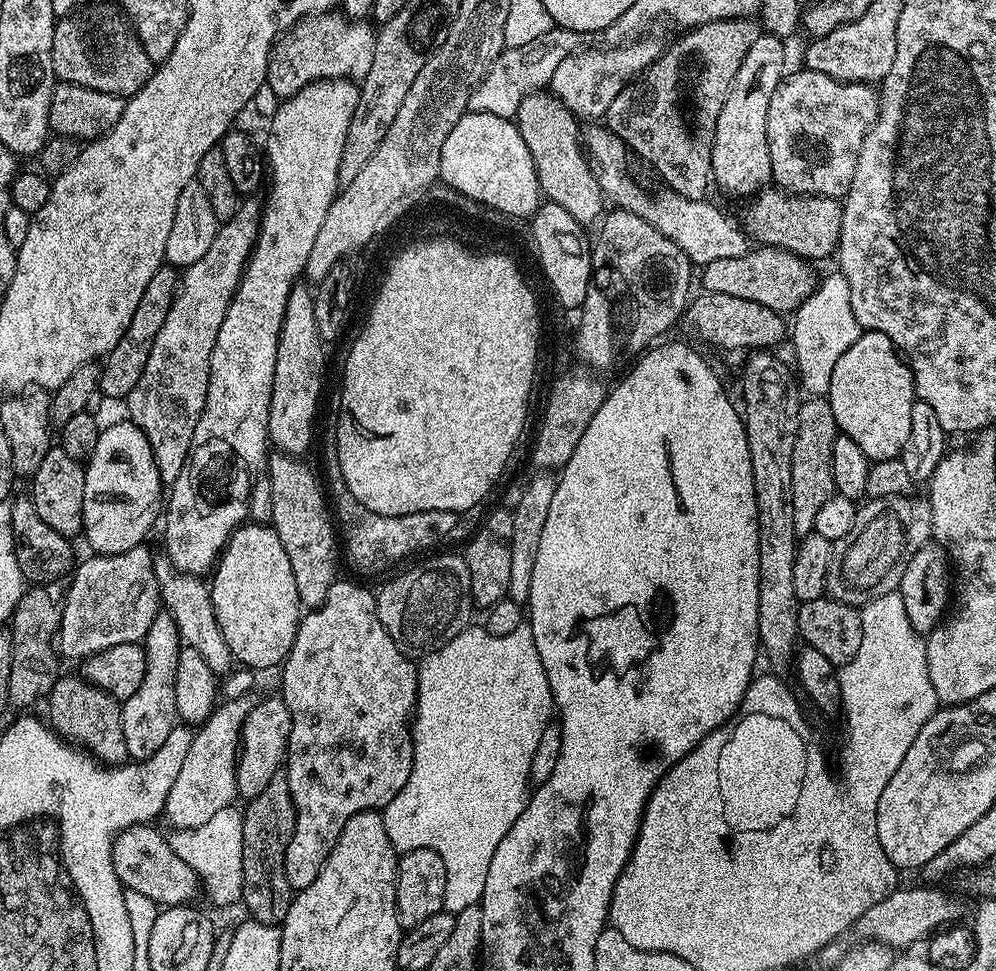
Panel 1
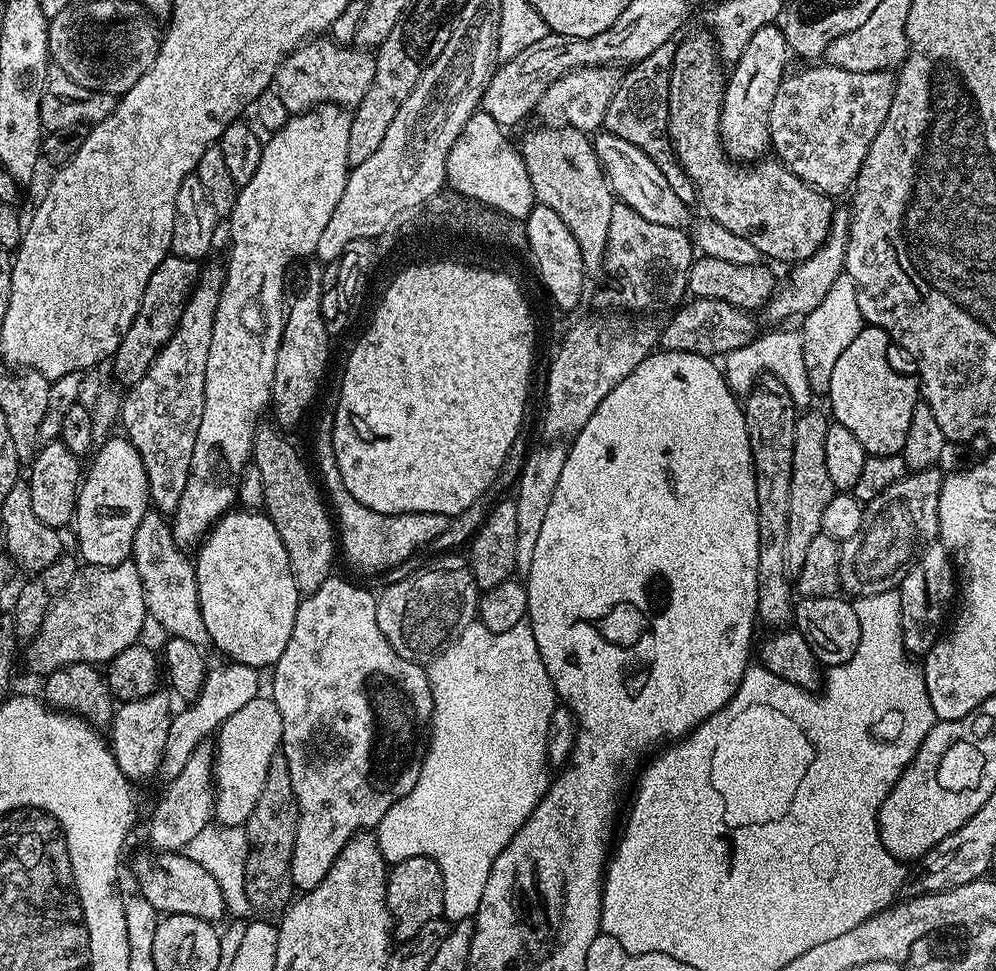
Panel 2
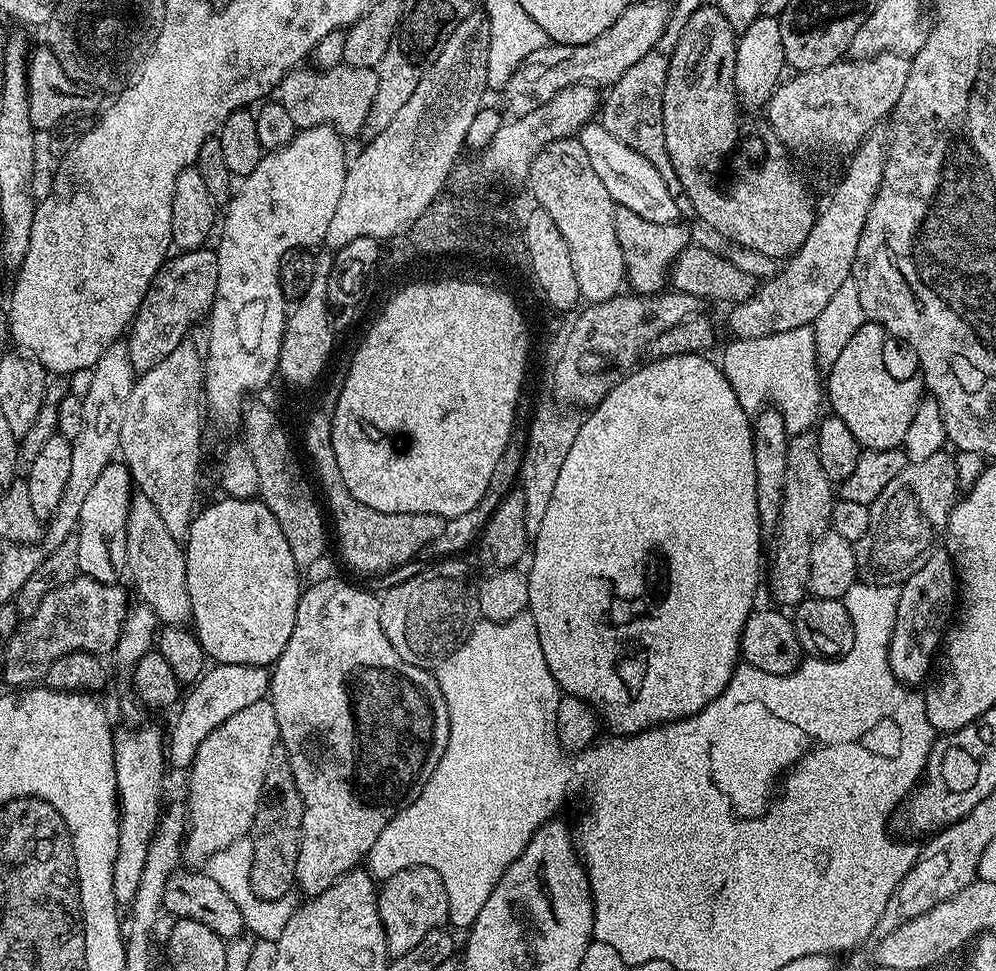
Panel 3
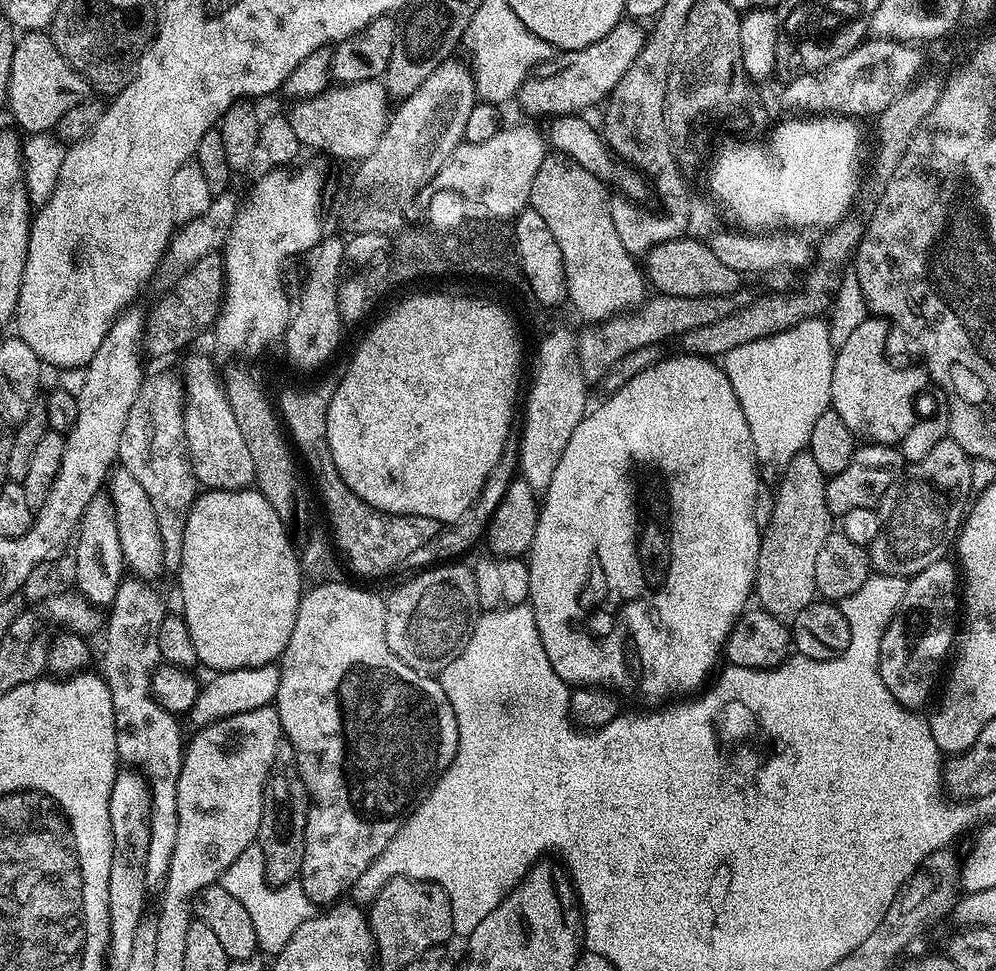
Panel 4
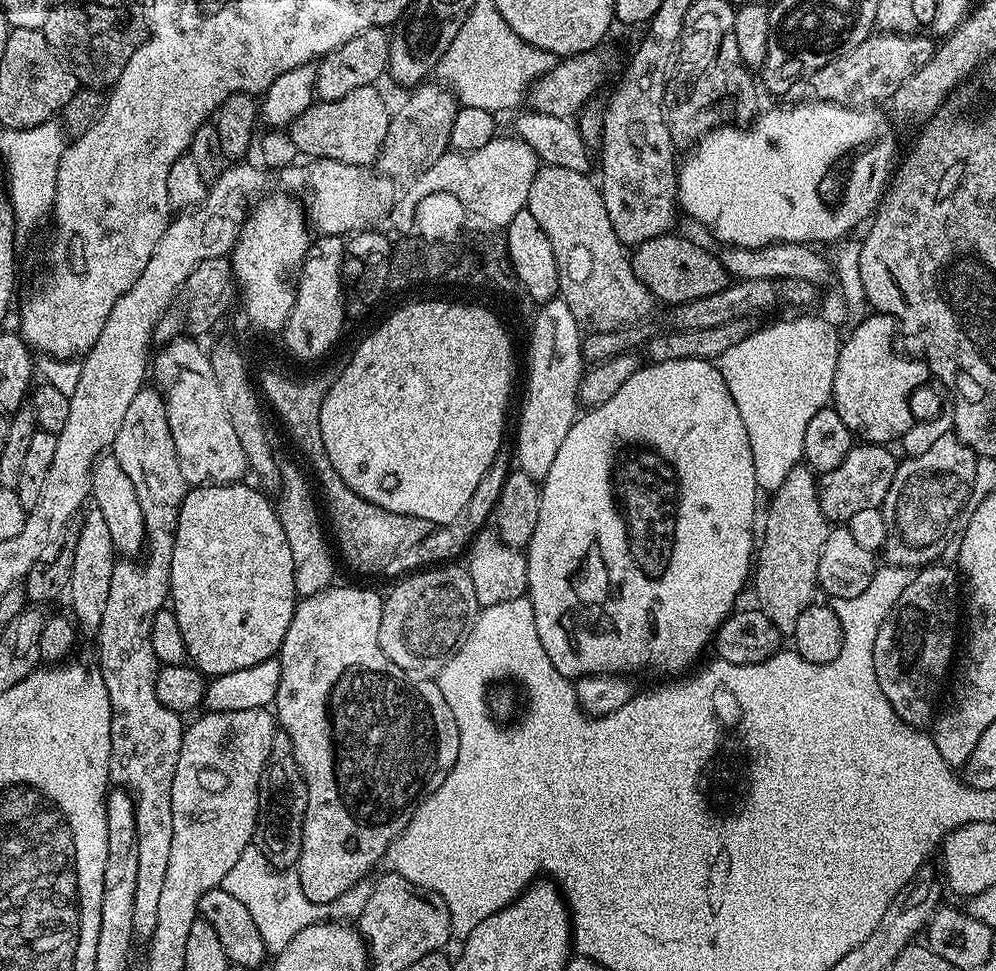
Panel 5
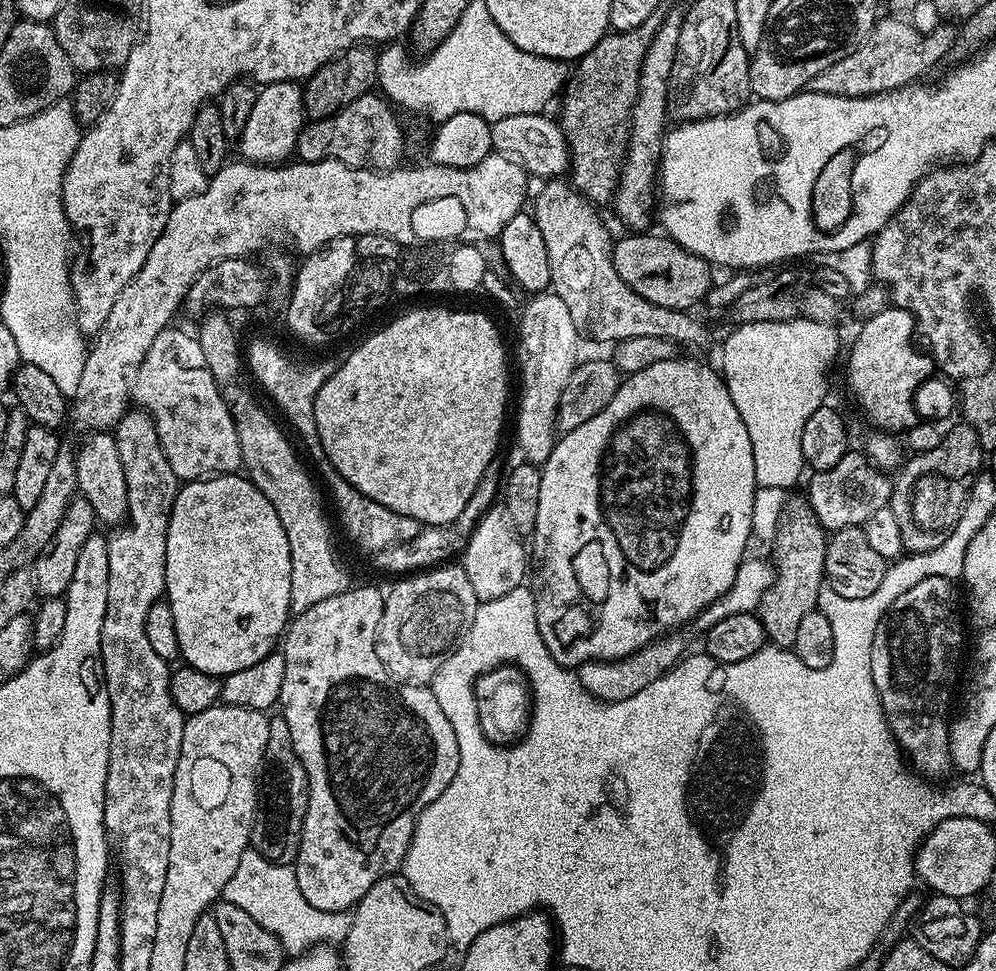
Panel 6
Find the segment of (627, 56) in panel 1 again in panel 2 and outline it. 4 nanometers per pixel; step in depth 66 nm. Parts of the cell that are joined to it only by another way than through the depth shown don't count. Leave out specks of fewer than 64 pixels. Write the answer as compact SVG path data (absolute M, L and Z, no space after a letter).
M616 66L576 68L567 72L546 90L546 94L542 94L536 104L535 115L540 116L539 123L550 128L577 128L580 132L595 133L604 123L610 98L614 98L618 90L621 75L621 69Z

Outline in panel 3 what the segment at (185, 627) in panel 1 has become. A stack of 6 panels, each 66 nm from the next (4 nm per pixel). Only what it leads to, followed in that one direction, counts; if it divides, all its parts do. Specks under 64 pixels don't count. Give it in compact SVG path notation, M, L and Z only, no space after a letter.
M133 495L126 522L126 550L122 560L128 563L128 572L136 583L136 592L141 601L154 610L161 625L184 624L192 619L190 596L186 590L186 564L181 543L166 530L162 514L154 507L150 498Z

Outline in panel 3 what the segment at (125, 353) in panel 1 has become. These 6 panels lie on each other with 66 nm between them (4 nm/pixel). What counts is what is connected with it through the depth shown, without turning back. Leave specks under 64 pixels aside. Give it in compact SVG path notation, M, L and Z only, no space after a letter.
M205 246L169 255L152 279L152 285L146 290L140 309L126 333L133 373L139 374L158 366L170 350L177 348L189 335L188 331L211 313L217 290L218 258L215 247Z

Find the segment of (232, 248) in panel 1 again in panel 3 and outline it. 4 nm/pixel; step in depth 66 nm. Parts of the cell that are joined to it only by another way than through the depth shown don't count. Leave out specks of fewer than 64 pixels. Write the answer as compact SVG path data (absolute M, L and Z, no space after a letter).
M185 338L177 348L170 350L170 354L166 354L166 358L162 358L162 362L158 362L158 366L141 372L135 377L130 390L130 398L126 402L126 414L122 417L119 455L122 457L123 463L128 465L128 472L132 475L133 485L138 489L139 495L150 498L150 502L154 502L154 507L158 509L158 514L162 514L162 522L166 522L166 530L170 530L172 537L179 542L187 537L188 525L192 523L192 517L198 508L198 503L196 504L196 483L200 480L200 408L202 412L203 394L204 358L201 349L196 349L191 344L191 339Z

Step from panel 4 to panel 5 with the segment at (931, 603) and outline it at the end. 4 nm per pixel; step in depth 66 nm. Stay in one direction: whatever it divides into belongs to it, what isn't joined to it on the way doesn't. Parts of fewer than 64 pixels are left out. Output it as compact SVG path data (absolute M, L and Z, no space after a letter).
M933 562L919 569L913 575L910 586L902 590L896 607L885 615L874 638L872 657L878 686L882 694L886 694L890 706L899 714L900 719L914 728L923 729L933 723L932 707L935 706L936 695L944 684L944 675L952 664L952 647L956 644L956 580L958 581L957 573L953 569L952 572L944 562Z

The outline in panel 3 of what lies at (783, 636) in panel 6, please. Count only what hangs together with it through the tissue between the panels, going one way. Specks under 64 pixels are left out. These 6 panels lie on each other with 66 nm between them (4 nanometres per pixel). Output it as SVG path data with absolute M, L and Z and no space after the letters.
M797 431L788 441L786 490L782 498L780 524L774 537L776 549L772 552L772 596L777 605L785 604L780 606L792 610L809 595L810 550L814 550L814 542L829 531L833 503L834 481L826 478L826 470L822 470L815 431Z

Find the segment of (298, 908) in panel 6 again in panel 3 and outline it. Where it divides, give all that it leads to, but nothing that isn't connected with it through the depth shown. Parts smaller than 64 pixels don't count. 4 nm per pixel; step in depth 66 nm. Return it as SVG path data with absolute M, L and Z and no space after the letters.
M245 838L238 842L230 842L230 846L226 846L226 850L218 850L218 854L214 854L206 862L206 871L210 878L214 878L214 882L218 882L218 886L222 886L222 890L226 890L226 894L230 894L234 906L238 906L238 910L242 914L245 929L249 933L252 931L251 935L257 941L275 942L282 934L282 930L286 930L286 922L290 922L290 918L296 913L298 904L297 901L292 901L291 895L277 900L267 900L254 894L250 886L250 866L253 862L254 846L251 839Z

